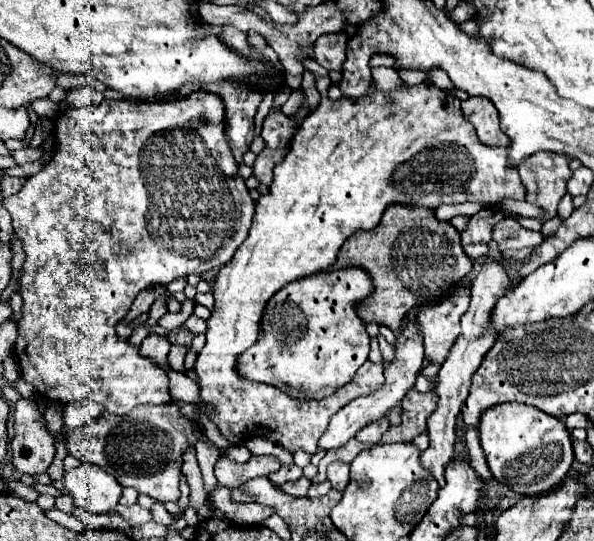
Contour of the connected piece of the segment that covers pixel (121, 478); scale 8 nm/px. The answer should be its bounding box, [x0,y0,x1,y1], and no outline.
[66,403,196,503]

